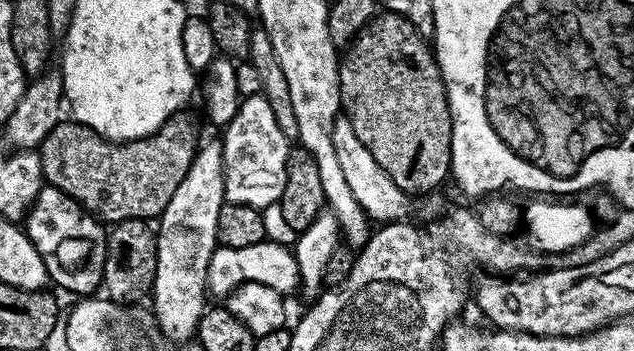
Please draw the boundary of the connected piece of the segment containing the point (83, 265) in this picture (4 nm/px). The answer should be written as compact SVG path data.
M44 185L25 216L25 230L31 244L45 261L52 284L72 291L75 297L91 297L100 290L108 232L104 224L83 210L76 199L70 199L56 187Z

